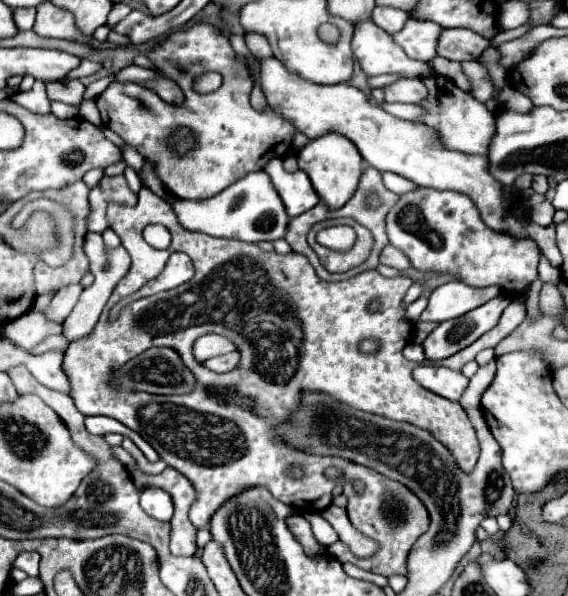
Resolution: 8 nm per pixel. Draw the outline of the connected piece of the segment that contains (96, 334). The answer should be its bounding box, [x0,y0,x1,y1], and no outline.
[63,190,480,528]

